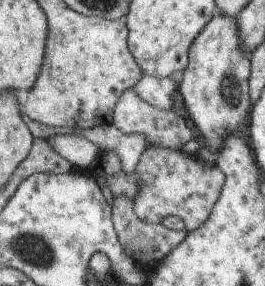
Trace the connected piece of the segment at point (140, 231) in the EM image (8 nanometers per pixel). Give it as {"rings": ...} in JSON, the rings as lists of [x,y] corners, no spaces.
{"rings":[[[123,194],[113,198],[112,206],[112,225],[115,226],[116,235],[119,237],[120,245],[125,248],[127,254],[133,254],[135,258],[139,258],[141,262],[159,262],[173,248],[176,248],[181,240],[186,236],[184,230],[169,230],[160,224],[147,224],[141,222],[133,213],[132,204],[129,198],[125,198]]]}

